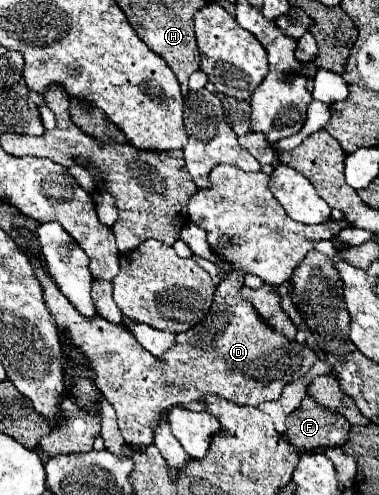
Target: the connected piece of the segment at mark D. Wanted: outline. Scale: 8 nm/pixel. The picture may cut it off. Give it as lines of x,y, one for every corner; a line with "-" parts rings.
34,255
30,261
44,289
44,301
54,323
60,329
68,329
72,343
88,355
90,369
96,373
96,383
104,393
104,399
116,409
118,427
128,445
150,445
152,423
156,423
160,411
172,405
202,401
206,393
216,393
232,403
252,407
274,401
280,397
286,383
300,379
316,361
316,353
308,345
288,341
278,331
264,327
264,321
258,319
254,307
240,295
242,279
238,275
228,275
216,287
208,315
190,331
176,333
174,347
164,353
164,361
158,361
126,327
110,323
100,315
84,319
40,267
40,261

